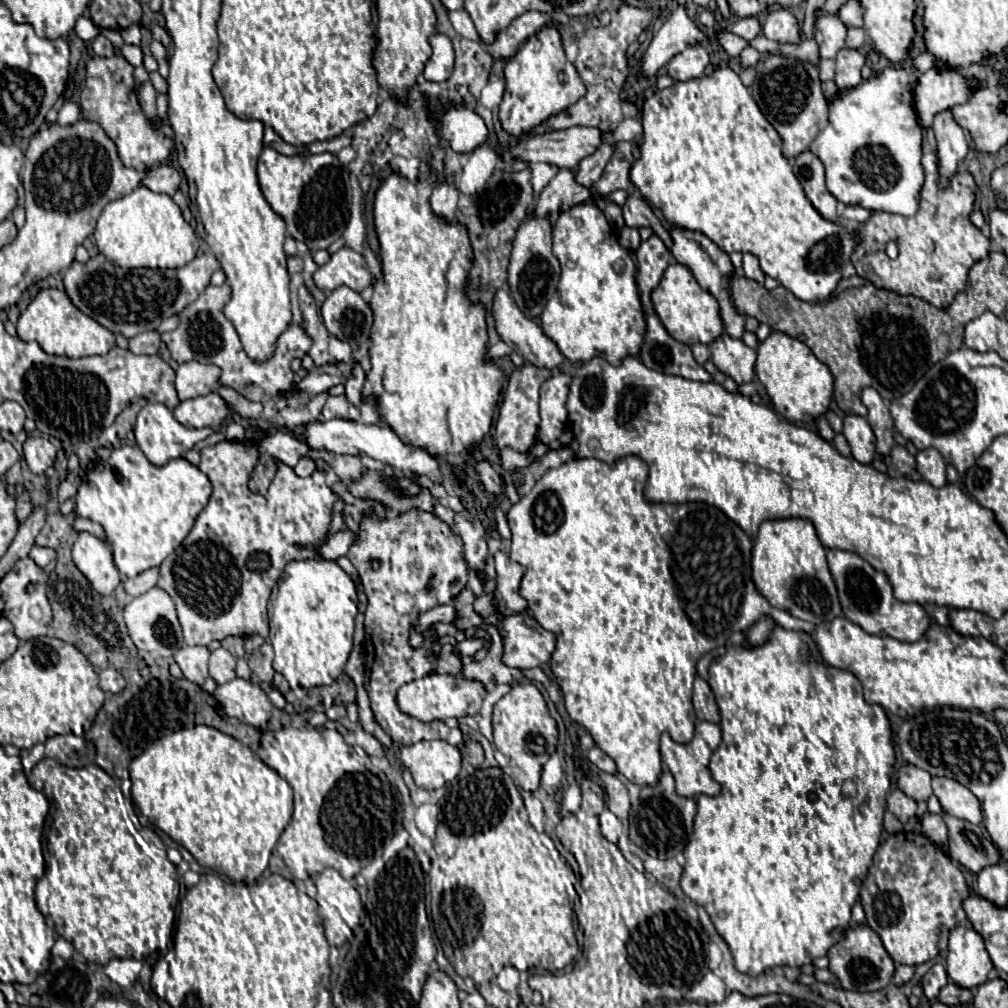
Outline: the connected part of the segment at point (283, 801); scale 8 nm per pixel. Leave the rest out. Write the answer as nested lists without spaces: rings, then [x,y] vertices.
[[[194,726],[160,736],[129,766],[132,800],[138,810],[174,842],[184,846],[202,866],[226,874],[234,882],[254,882],[268,866],[272,848],[292,818],[292,788],[236,738],[210,726]]]

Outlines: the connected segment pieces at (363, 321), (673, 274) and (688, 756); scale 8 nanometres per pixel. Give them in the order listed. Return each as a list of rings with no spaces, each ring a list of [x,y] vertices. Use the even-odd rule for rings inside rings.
[[[340,286],[328,294],[322,306],[322,318],[328,332],[338,340],[354,346],[362,346],[370,340],[374,322],[370,304],[348,286]]]
[[[674,262],[666,268],[666,274],[662,276],[660,284],[650,292],[650,298],[652,298],[656,316],[660,318],[660,322],[668,330],[668,334],[672,338],[676,338],[678,342],[684,342],[690,346],[694,346],[698,342],[710,344],[710,342],[714,342],[714,338],[718,338],[724,332],[718,302],[714,300],[714,296],[710,296],[706,290],[702,290],[698,286],[690,268],[686,268],[678,262]]]
[[[698,722],[696,724],[696,734],[688,744],[674,742],[668,732],[662,734],[662,742],[660,742],[662,762],[672,772],[672,776],[676,780],[676,792],[680,796],[686,796],[686,798],[694,798],[694,796],[700,796],[700,794],[716,796],[720,792],[720,784],[712,778],[710,768],[708,768],[710,756],[718,748],[720,742],[722,742],[722,730],[720,730],[718,724],[712,724],[712,722]]]

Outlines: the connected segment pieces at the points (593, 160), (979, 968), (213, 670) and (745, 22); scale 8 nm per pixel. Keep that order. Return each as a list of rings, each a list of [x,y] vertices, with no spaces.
[[[604,132],[604,136],[606,136],[606,144],[602,144],[602,148],[598,148],[598,152],[594,152],[594,156],[588,156],[586,160],[582,160],[582,164],[578,164],[576,182],[582,184],[582,186],[586,186],[586,188],[592,188],[600,180],[606,162],[614,154],[612,134]]]
[[[970,926],[950,930],[946,972],[962,988],[976,988],[988,980],[992,960],[984,948],[982,936]]]
[[[218,648],[210,656],[210,676],[218,684],[226,684],[236,678],[236,656],[232,656],[226,648]]]
[[[755,17],[739,19],[732,27],[732,32],[747,41],[754,40],[762,31],[762,27]]]

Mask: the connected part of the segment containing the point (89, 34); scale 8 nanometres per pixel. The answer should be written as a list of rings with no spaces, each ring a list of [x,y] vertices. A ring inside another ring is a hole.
[[[80,18],[80,20],[76,22],[76,34],[78,34],[84,42],[90,42],[90,40],[96,38],[98,28],[96,28],[88,18]]]

